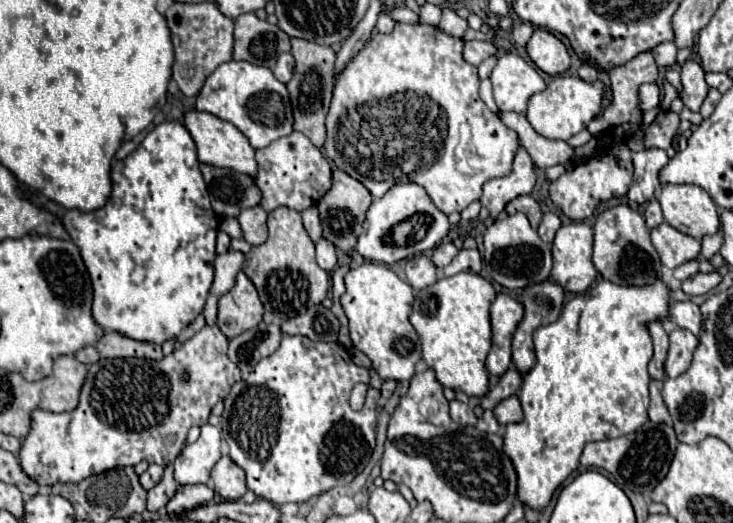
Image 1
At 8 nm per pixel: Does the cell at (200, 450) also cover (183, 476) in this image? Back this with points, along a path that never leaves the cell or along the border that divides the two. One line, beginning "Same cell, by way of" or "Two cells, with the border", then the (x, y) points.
Same cell, by way of (196, 465)

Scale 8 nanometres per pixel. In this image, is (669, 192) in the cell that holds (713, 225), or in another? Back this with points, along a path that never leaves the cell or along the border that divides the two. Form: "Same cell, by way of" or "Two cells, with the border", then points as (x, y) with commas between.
Same cell, by way of (690, 212)

